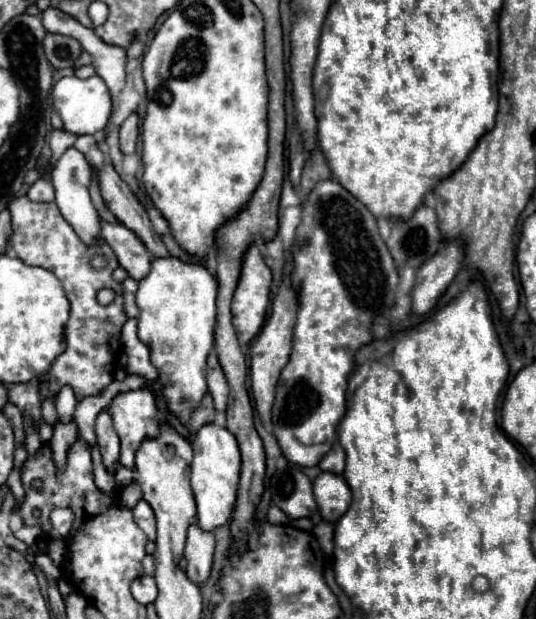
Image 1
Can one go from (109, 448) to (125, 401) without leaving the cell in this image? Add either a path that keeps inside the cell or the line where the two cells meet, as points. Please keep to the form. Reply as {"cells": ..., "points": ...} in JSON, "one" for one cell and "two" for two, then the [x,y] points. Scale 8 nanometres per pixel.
{"cells":"two","points":[[107,409],[110,413],[113,422],[114,430],[116,431],[116,434],[118,434],[118,436],[120,437],[121,450],[119,463]]}

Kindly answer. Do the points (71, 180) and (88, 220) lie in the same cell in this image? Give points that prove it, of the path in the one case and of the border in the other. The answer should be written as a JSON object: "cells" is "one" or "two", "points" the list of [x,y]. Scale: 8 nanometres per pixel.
{"cells":"one","points":[[77,200]]}

